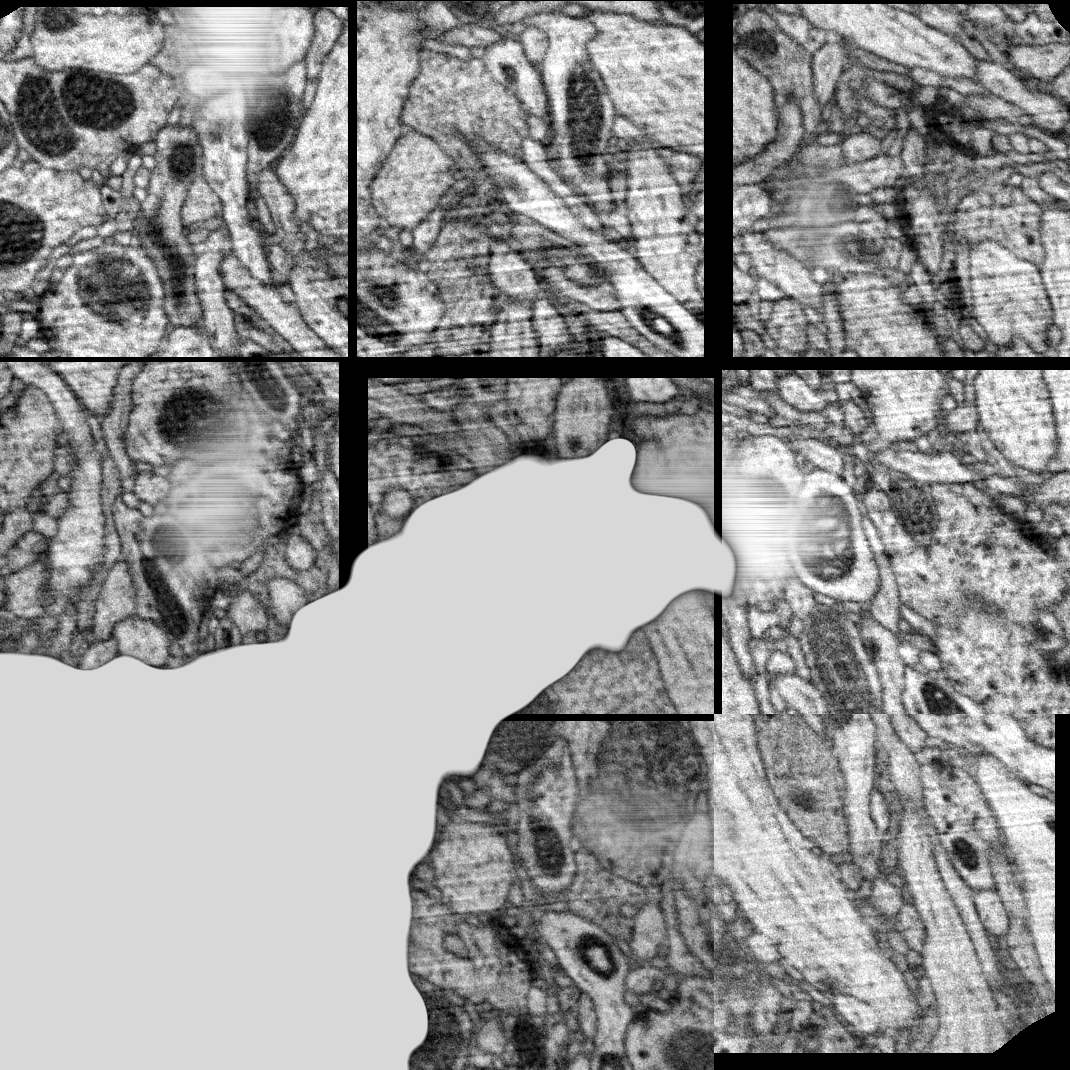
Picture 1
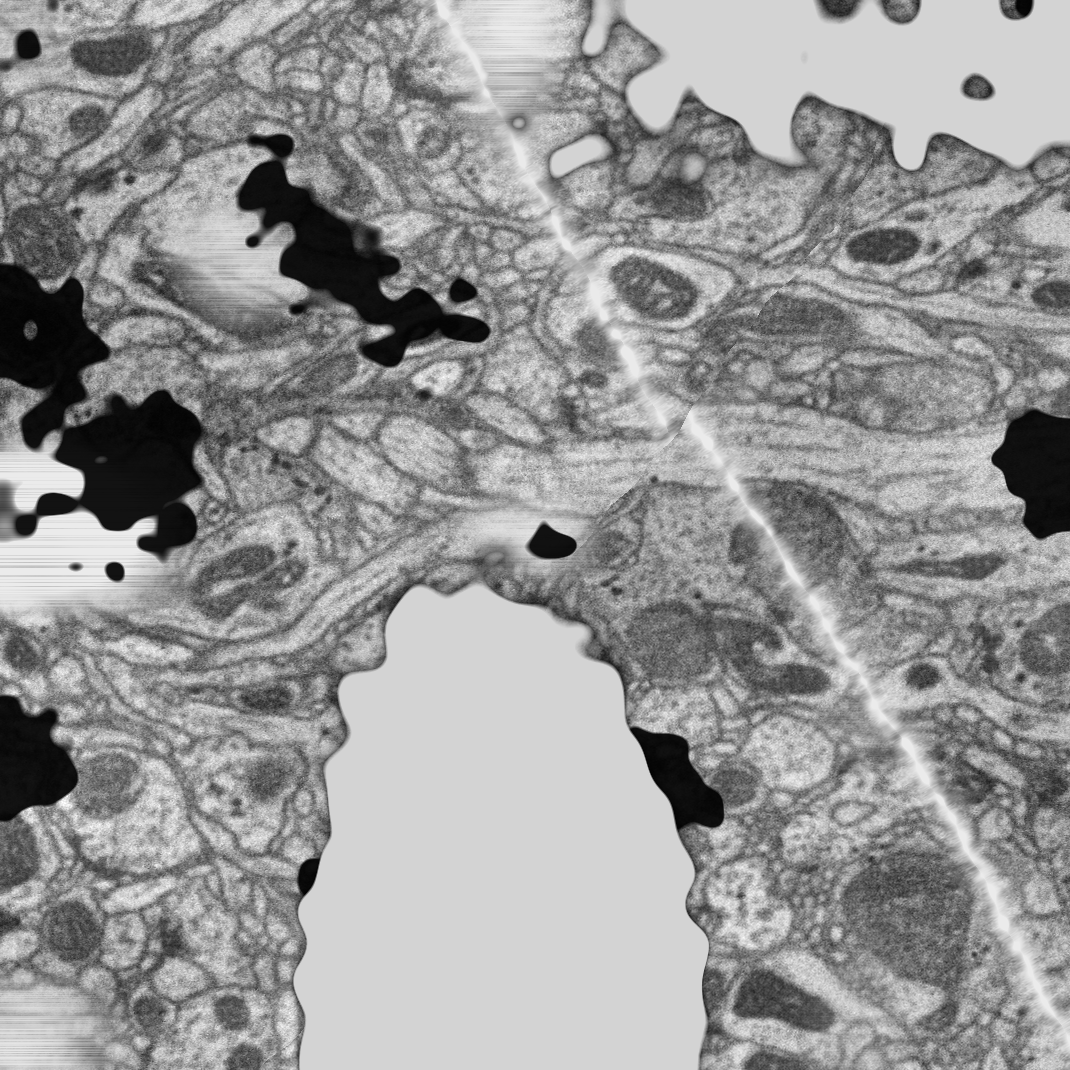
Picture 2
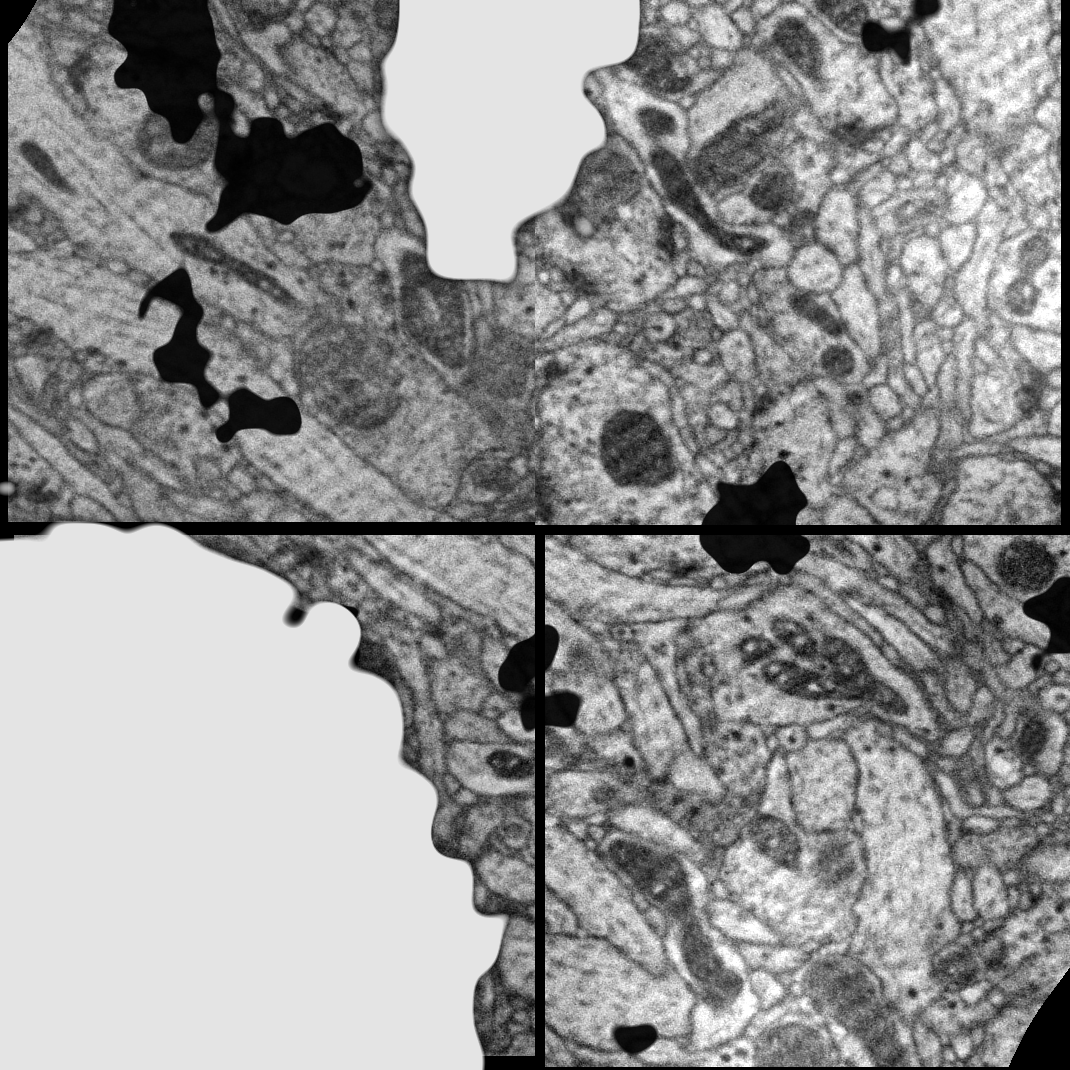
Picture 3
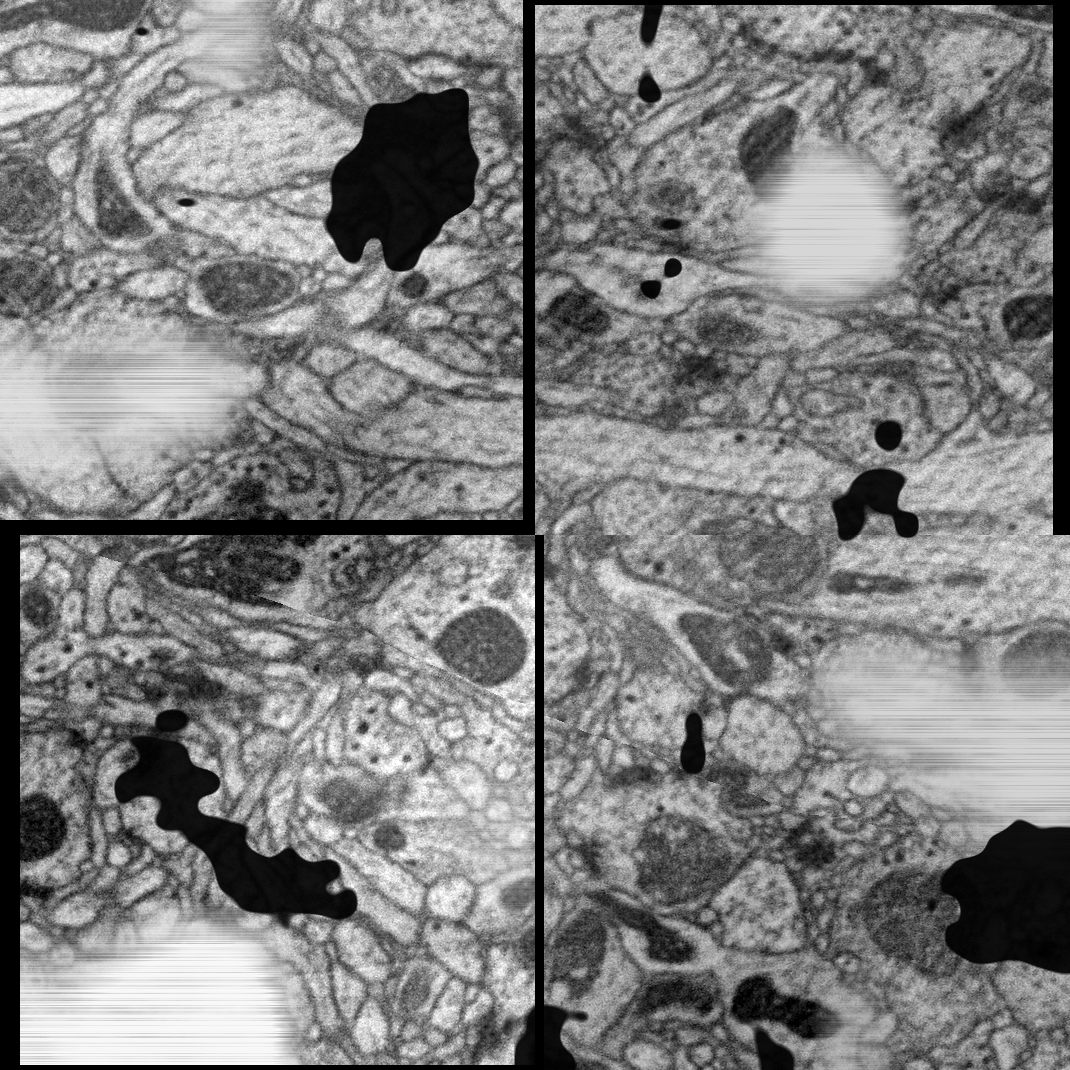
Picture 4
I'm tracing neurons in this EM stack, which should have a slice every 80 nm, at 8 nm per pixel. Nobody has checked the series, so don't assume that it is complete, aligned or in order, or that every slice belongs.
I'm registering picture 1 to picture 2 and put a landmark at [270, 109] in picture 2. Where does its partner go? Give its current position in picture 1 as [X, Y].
[810, 88]

